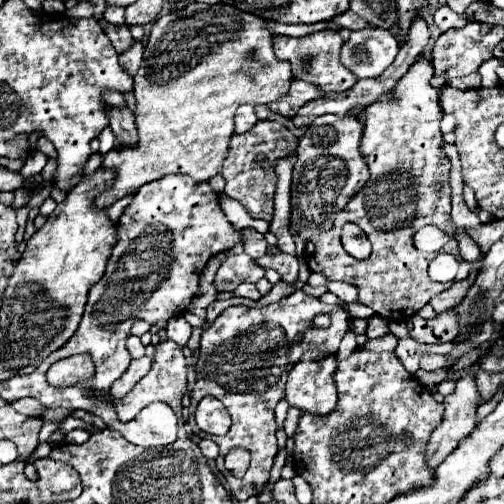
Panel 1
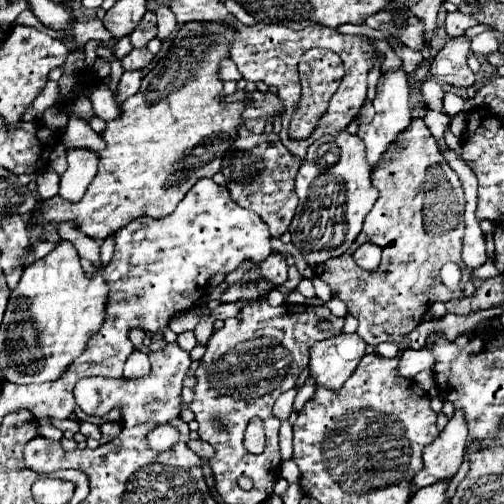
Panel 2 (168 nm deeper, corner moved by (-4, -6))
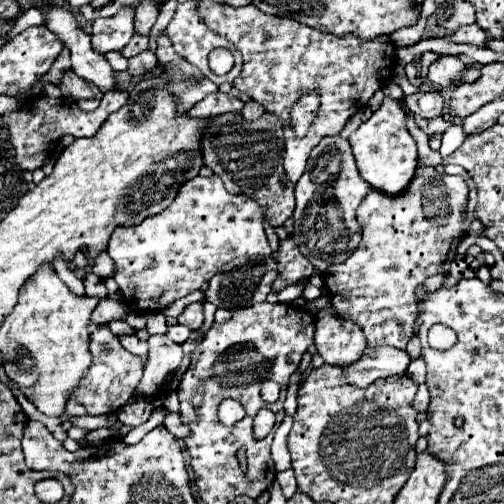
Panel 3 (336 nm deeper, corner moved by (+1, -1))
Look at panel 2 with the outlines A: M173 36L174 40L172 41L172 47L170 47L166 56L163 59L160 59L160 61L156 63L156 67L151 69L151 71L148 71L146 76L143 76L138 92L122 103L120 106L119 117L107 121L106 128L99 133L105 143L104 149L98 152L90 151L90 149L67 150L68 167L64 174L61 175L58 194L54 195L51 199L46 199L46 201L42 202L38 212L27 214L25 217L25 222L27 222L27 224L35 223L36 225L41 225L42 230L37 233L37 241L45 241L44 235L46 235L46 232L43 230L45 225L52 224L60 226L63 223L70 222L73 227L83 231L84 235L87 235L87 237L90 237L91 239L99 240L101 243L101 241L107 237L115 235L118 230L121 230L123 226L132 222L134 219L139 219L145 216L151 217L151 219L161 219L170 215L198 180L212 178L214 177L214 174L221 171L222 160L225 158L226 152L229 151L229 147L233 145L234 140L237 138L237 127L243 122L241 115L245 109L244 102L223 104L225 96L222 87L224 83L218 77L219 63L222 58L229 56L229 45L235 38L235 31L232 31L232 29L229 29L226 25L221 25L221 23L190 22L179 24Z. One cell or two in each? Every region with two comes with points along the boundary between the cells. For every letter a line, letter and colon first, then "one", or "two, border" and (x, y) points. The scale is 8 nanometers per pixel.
A: two, border (96, 152), (97, 168), (81, 199), (77, 202), (71, 202), (57, 194)

